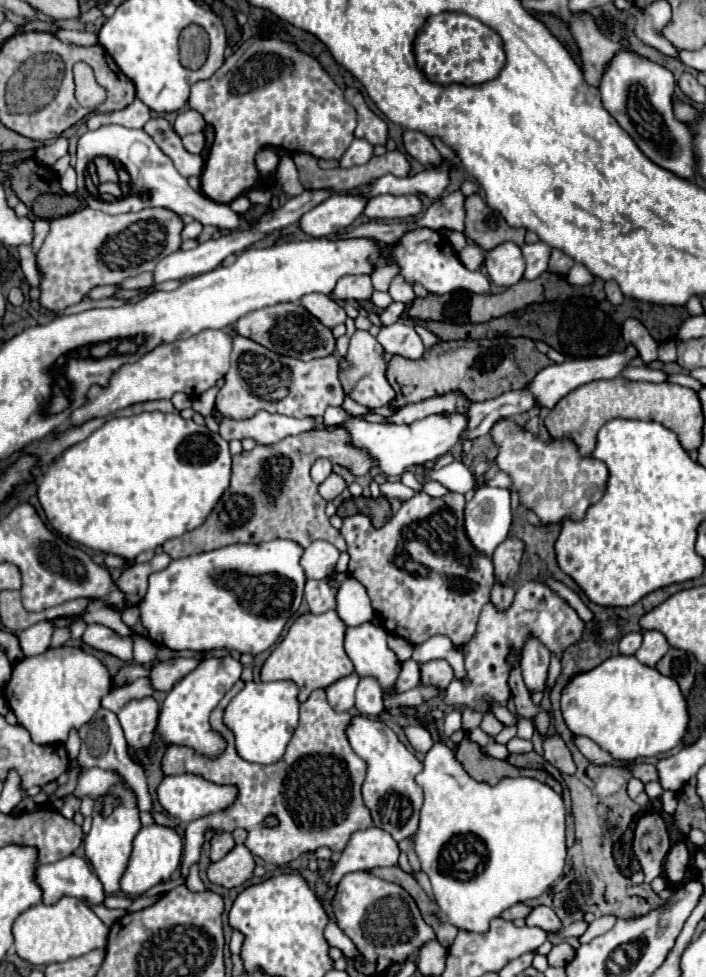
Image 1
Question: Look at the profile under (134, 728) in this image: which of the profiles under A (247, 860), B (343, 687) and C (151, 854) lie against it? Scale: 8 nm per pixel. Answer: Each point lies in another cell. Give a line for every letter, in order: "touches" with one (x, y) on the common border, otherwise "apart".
A: apart
B: apart
C: apart

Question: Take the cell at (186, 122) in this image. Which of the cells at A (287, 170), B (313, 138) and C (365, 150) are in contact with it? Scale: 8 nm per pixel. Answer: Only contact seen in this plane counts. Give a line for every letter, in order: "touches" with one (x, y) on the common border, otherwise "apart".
A: apart
B: touches (199, 113)
C: apart

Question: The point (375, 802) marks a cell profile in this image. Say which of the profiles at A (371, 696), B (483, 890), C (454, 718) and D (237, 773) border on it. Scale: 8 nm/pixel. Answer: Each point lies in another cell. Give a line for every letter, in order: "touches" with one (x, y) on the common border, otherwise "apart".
A: touches (368, 715)
B: touches (423, 798)
C: apart
D: touches (366, 773)

